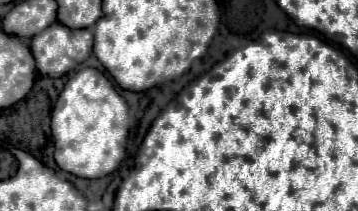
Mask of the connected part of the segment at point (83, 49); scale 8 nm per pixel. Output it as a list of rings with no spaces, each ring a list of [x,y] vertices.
[[[59,23],[49,25],[29,43],[37,61],[37,73],[43,77],[63,77],[91,55],[91,29],[67,29]]]

